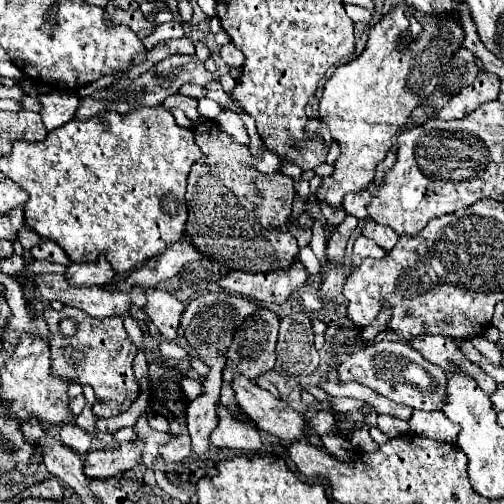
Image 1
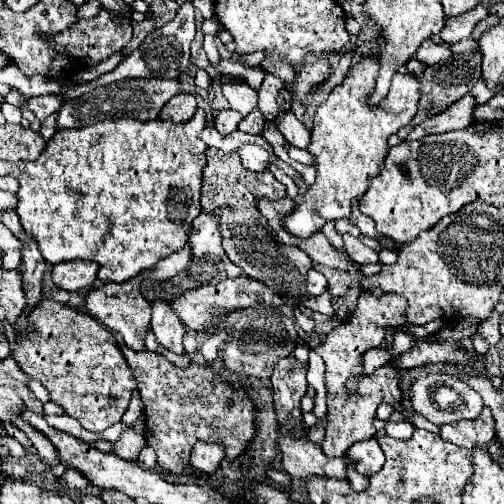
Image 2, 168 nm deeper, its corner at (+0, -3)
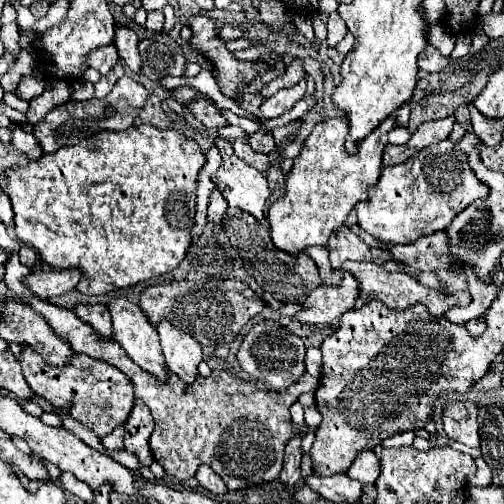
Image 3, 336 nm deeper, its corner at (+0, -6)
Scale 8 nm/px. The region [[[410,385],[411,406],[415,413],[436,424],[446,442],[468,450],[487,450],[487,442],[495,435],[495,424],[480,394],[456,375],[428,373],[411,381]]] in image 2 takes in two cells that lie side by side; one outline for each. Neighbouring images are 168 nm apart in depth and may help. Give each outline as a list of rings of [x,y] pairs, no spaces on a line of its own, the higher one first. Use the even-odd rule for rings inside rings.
[[[428,373],[411,381],[410,385],[411,406],[415,413],[424,416],[438,427],[462,420],[477,420],[485,407],[480,394],[456,375]]]
[[[484,407],[477,420],[443,424],[439,427],[439,431],[446,442],[460,446],[460,448],[487,450],[487,442],[495,435],[495,424],[489,408]]]

